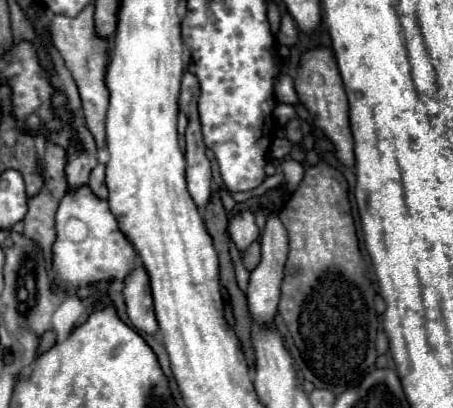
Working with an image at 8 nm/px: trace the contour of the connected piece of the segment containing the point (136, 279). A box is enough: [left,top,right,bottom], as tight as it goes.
[125,267,159,335]

